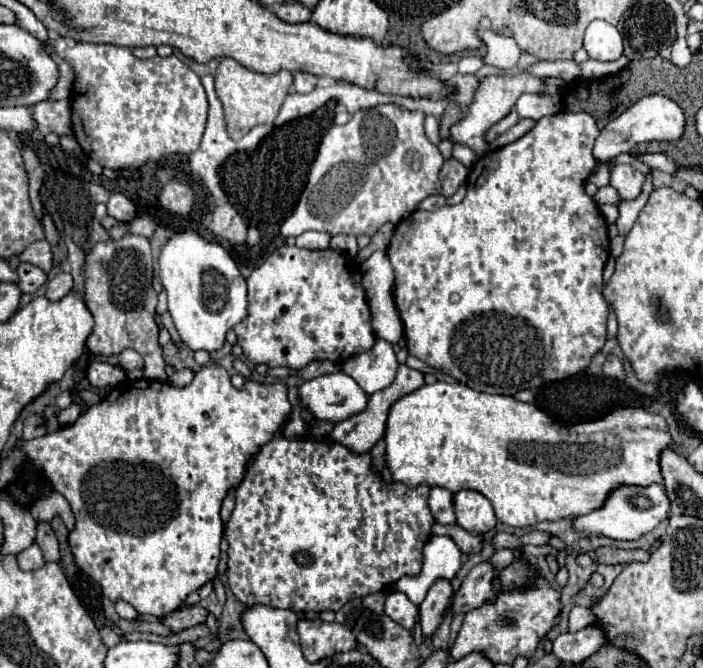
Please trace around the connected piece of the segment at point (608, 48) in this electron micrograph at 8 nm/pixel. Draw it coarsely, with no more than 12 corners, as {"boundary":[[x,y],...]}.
{"boundary":[[595,19],[585,31],[591,59],[615,61],[623,39],[611,23]]}

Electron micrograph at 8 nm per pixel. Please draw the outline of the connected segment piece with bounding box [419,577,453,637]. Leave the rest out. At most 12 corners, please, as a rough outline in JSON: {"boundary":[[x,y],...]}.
{"boundary":[[449,579],[431,585],[419,605],[421,629],[431,637],[441,625],[451,595]]}

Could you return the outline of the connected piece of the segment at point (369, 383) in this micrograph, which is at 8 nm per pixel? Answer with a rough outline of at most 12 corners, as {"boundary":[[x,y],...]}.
{"boundary":[[377,339],[343,365],[367,395],[393,383],[393,345]]}

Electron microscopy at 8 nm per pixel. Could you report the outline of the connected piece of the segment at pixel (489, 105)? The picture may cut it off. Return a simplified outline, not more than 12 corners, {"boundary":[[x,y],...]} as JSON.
{"boundary":[[529,73],[487,75],[451,141],[477,155],[489,151],[487,131],[523,93],[559,97],[559,79]]}

